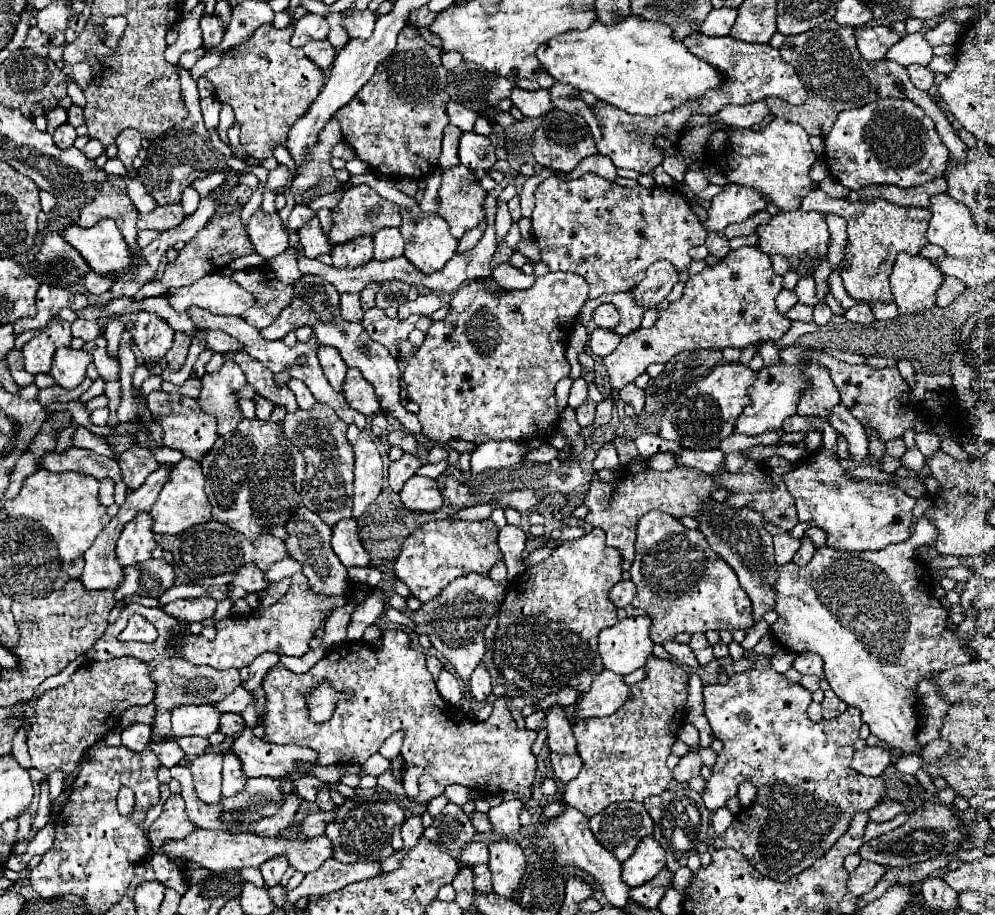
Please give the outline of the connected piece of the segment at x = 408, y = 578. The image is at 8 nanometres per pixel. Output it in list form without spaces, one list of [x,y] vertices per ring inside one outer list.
[[[491,519],[429,521],[405,539],[403,549],[395,561],[395,575],[411,589],[411,595],[417,597],[421,603],[435,599],[443,591],[443,587],[449,585],[453,579],[467,573],[487,575],[497,561],[503,561],[503,555],[497,547],[497,531],[499,527]]]

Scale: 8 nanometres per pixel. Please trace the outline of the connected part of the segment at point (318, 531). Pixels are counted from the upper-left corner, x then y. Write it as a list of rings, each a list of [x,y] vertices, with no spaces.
[[[299,507],[295,515],[287,523],[289,539],[285,541],[289,553],[293,559],[303,563],[303,575],[309,579],[309,585],[313,591],[329,593],[329,595],[343,595],[349,589],[349,579],[347,579],[347,569],[341,565],[337,555],[333,555],[331,549],[331,527],[321,521],[321,517],[307,507]]]

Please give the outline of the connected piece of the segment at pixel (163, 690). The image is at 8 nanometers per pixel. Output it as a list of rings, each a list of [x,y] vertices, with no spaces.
[[[139,604],[127,605],[121,612],[120,617],[114,624],[108,628],[125,628],[129,618],[138,612],[143,615],[149,623],[155,625],[155,629],[159,631],[159,637],[153,643],[144,642],[123,642],[119,641],[119,631],[121,629],[107,630],[103,633],[103,637],[87,651],[87,659],[89,661],[108,661],[122,656],[139,657],[143,659],[149,667],[151,667],[151,679],[155,681],[155,707],[157,707],[157,715],[153,717],[151,727],[151,741],[153,743],[169,743],[173,739],[169,739],[169,719],[171,719],[171,711],[175,707],[181,705],[205,705],[205,703],[217,703],[223,701],[227,695],[231,695],[239,685],[241,685],[241,677],[237,669],[227,669],[227,671],[217,671],[213,667],[201,667],[201,665],[193,665],[189,661],[185,661],[185,657],[181,655],[181,643],[173,643],[171,639],[185,639],[185,631],[179,627],[179,621],[175,617],[165,615],[161,609],[149,609]]]

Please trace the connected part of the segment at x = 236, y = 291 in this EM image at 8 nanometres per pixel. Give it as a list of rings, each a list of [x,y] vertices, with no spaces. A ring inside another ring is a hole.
[[[209,273],[195,285],[173,289],[169,299],[171,307],[179,313],[195,305],[223,317],[241,317],[255,301],[257,299],[253,299],[249,291],[233,283],[233,279],[223,273]]]

